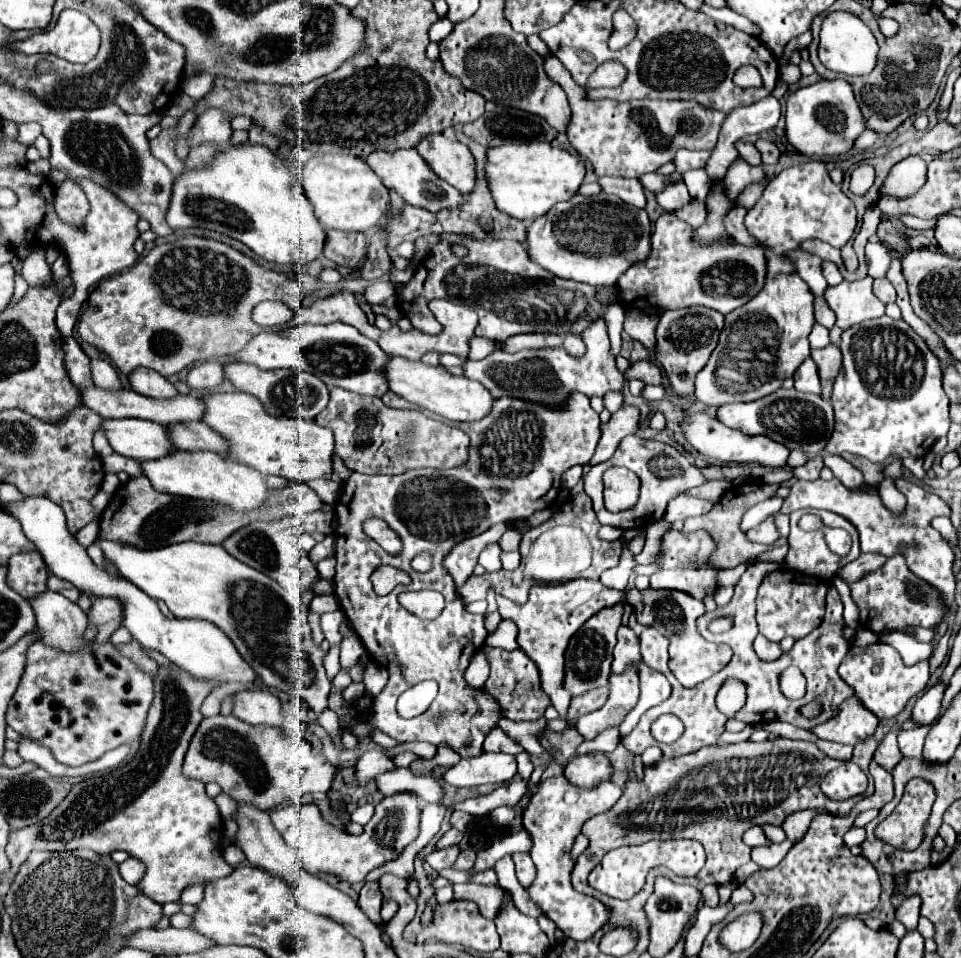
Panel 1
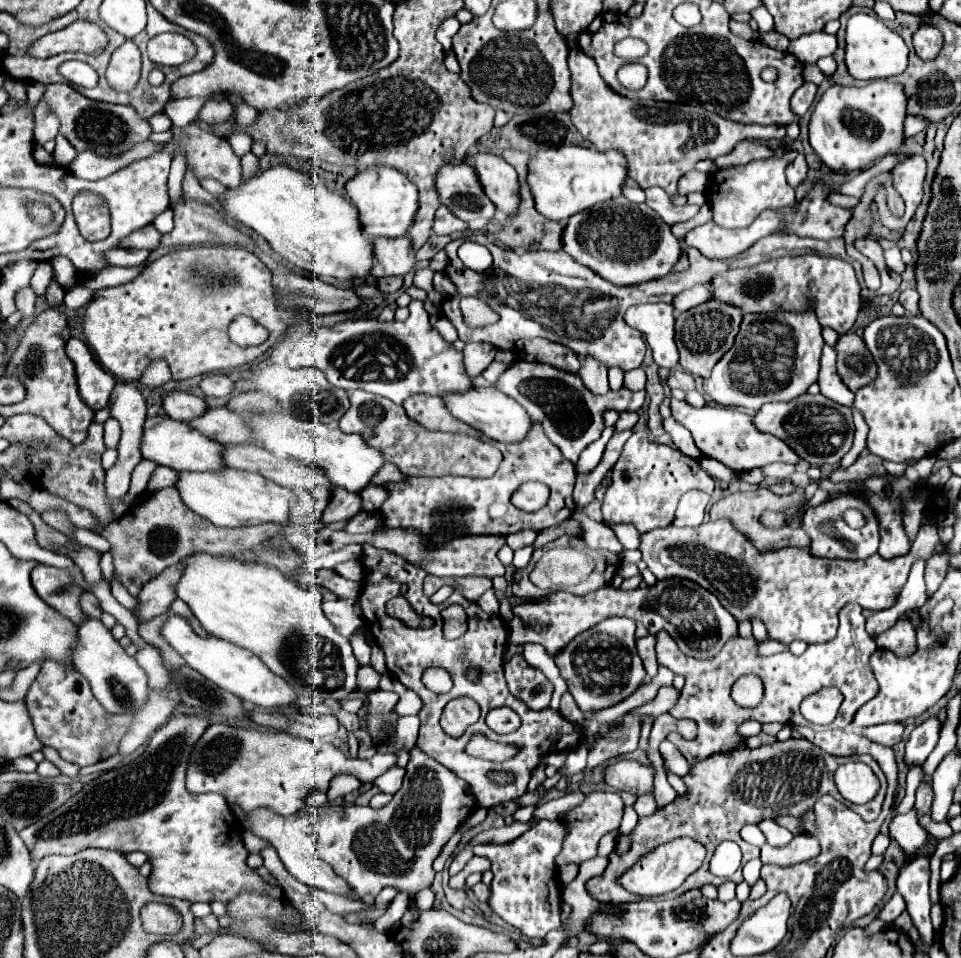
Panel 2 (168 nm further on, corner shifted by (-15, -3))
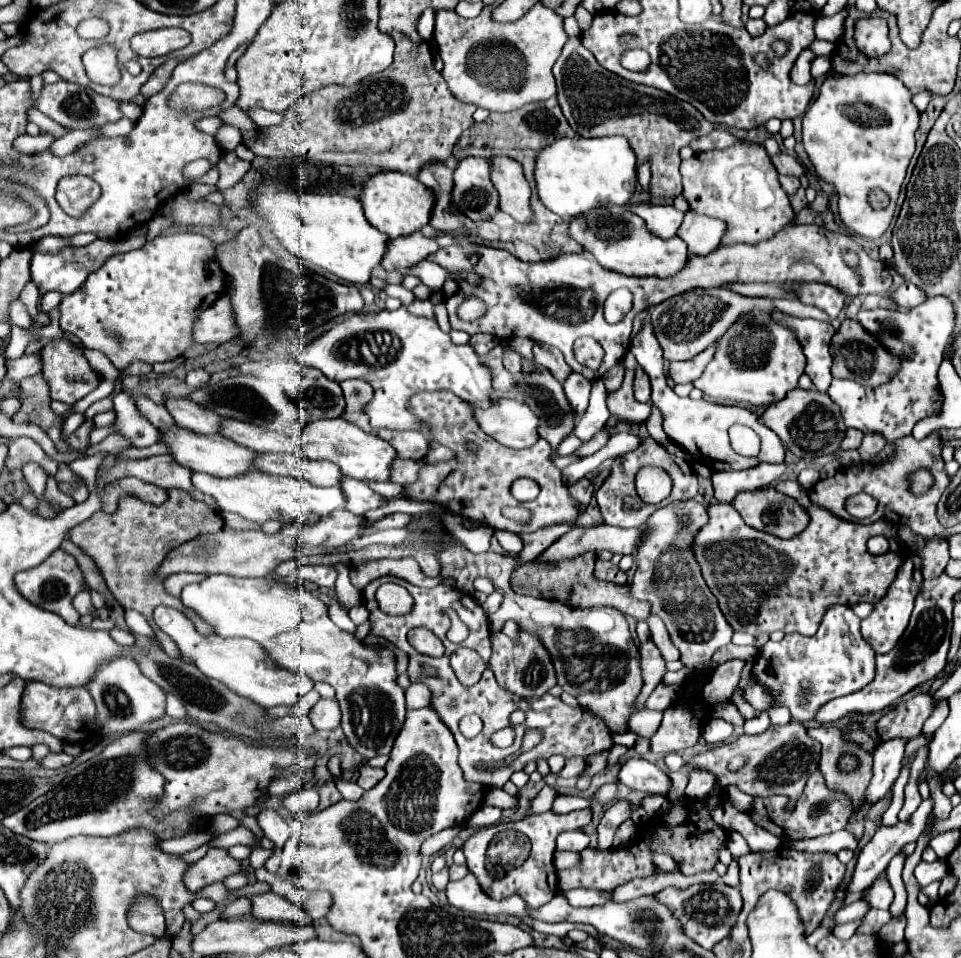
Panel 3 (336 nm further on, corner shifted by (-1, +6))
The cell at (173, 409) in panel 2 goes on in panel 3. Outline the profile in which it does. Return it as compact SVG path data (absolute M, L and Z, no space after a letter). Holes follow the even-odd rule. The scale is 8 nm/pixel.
M168 397L164 401L164 405L166 405L168 413L174 417L176 425L186 427L196 433L204 433L204 435L218 433L220 417L214 411L190 401L188 397Z

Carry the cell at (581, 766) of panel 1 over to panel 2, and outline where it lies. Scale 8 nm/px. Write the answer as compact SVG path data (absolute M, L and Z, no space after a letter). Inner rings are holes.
M616 762L606 770L606 784L618 792L630 794L648 794L654 790L654 768L638 762Z

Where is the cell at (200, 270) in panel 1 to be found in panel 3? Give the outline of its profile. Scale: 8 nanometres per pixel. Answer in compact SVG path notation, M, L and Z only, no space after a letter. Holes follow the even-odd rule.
M190 231L158 235L136 251L110 257L102 269L86 277L78 291L66 295L60 303L60 329L76 337L86 349L104 353L118 371L136 359L146 363L188 359L190 349L196 345L192 339L194 321L204 309L222 297L224 287L226 273L220 267L218 243Z

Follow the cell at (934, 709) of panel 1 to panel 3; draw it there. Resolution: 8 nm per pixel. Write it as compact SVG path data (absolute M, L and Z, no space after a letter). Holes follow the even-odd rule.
M894 737L894 739L882 741L874 749L874 777L866 791L866 803L876 803L892 789L894 781L900 775L906 743L908 741L902 741L902 737Z

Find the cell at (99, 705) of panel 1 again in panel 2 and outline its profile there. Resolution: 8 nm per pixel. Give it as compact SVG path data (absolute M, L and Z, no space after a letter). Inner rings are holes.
M44 662L38 678L26 694L26 704L34 720L34 730L44 746L58 750L58 754L78 766L102 762L118 752L120 738L128 732L134 714L108 714L94 698L88 680L72 670L68 664Z

